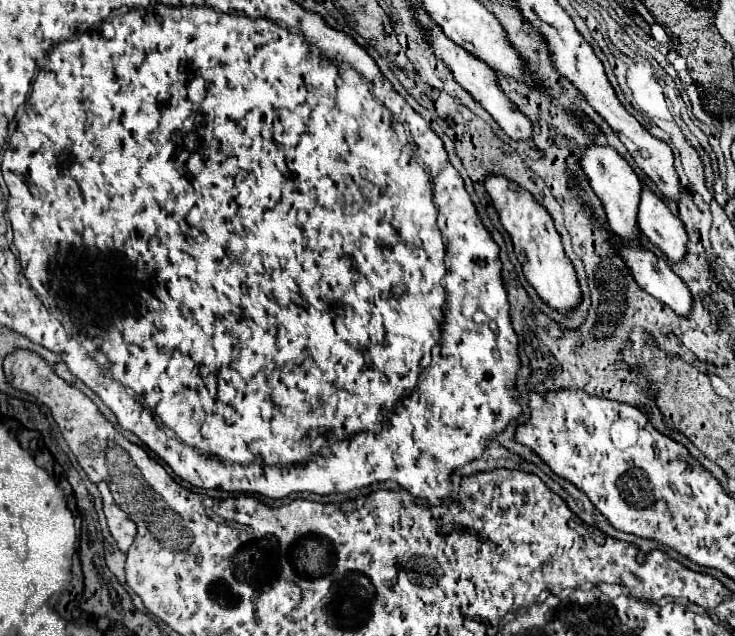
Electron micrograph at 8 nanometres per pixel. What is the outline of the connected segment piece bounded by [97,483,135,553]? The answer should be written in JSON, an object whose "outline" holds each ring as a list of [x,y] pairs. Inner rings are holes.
{"outline":[[[99,483],[97,487],[99,487],[99,493],[101,493],[101,497],[103,497],[103,511],[105,511],[105,517],[107,517],[109,531],[111,531],[117,547],[125,553],[127,547],[129,547],[129,545],[133,543],[133,539],[135,539],[135,523],[115,505],[107,483]]]}

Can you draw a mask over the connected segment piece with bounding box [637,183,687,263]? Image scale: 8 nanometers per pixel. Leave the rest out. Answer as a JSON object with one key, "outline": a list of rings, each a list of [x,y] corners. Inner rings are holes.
{"outline":[[[645,183],[641,185],[641,201],[637,207],[639,231],[659,247],[669,261],[681,261],[685,255],[687,233],[677,215],[669,211],[665,201],[651,191]]]}

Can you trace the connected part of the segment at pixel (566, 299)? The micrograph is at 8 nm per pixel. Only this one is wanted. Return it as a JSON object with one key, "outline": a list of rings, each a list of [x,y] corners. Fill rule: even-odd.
{"outline":[[[501,175],[487,177],[485,189],[499,213],[499,221],[501,221],[503,229],[509,233],[509,237],[513,241],[517,259],[523,261],[523,255],[525,255],[527,263],[523,263],[523,265],[527,265],[527,267],[523,267],[523,271],[525,271],[527,281],[537,291],[537,295],[551,309],[555,309],[561,315],[567,315],[569,311],[573,311],[581,303],[581,285],[577,281],[573,263],[569,261],[569,257],[563,251],[561,235],[553,227],[553,221],[547,215],[547,211],[543,211],[543,207],[539,207],[539,203],[535,203],[535,199],[531,199],[529,191],[525,191],[517,183],[511,183],[509,179],[505,179]]]}

